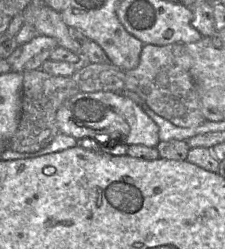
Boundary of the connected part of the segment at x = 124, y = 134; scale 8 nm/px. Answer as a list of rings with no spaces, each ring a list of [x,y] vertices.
[[[79,92],[63,103],[57,112],[56,120],[61,133],[78,141],[95,138],[99,143],[111,147],[122,144],[156,147],[160,142],[157,124],[141,106],[122,96],[120,92]]]

